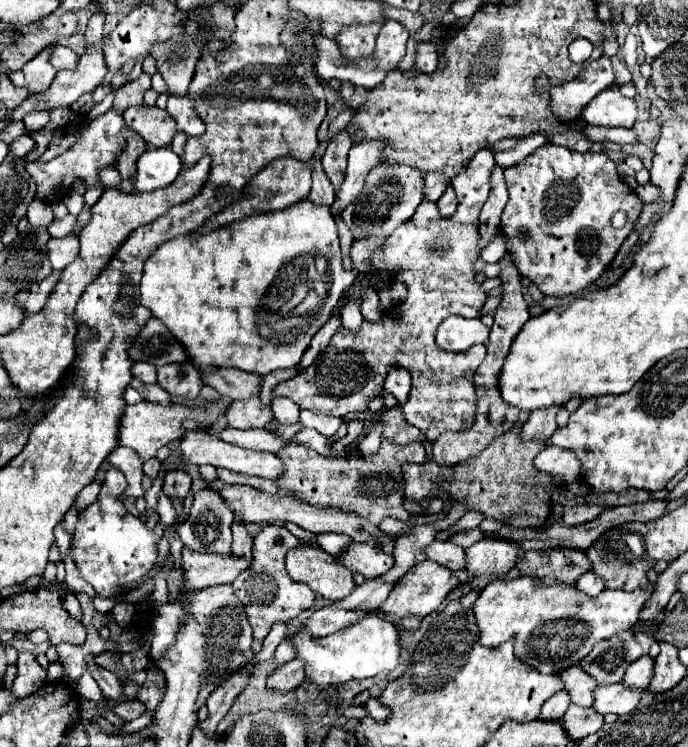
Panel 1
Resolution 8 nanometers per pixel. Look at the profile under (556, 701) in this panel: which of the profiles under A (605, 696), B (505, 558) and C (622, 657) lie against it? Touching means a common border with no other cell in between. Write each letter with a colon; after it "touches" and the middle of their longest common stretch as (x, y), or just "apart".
A: apart
B: apart
C: apart

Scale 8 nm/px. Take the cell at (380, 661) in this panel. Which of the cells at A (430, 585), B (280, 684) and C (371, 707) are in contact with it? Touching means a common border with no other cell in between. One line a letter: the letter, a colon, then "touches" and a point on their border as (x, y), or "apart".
A: touches (389, 620)
B: touches (303, 666)
C: apart

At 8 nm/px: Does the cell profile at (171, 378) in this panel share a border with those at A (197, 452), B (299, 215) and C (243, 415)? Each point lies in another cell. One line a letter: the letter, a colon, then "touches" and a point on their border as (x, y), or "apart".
A: apart
B: touches (194, 365)
C: apart

